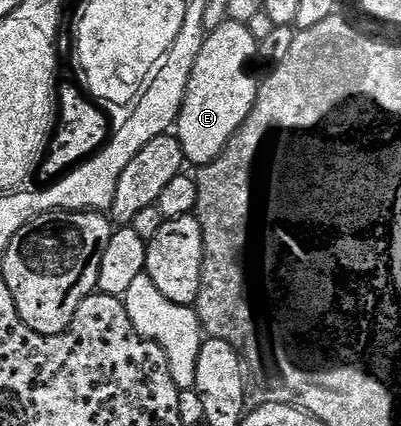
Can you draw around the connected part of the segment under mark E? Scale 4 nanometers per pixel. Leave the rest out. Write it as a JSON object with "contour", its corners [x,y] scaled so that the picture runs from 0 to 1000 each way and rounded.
{"contour":[[[566,47],[516,82],[489,155],[469,183],[454,256],[444,270],[439,317],[466,378],[476,387],[511,390],[551,362],[569,324],[599,305],[643,230],[646,190],[613,171],[623,138],[643,131],[643,101],[611,56]]]}

